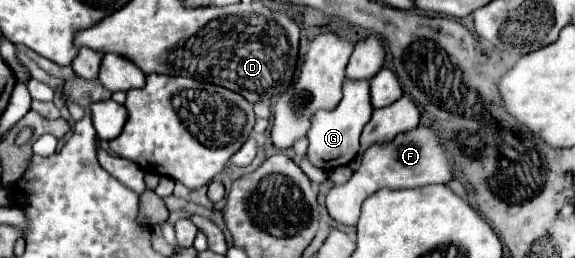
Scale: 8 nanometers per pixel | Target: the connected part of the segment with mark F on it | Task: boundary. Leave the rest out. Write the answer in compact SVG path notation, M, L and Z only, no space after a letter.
M415 127L413 131L397 135L389 145L371 145L363 153L363 163L353 177L343 183L335 185L327 195L327 211L329 215L343 223L343 225L357 225L361 205L367 195L377 193L379 189L407 189L407 187L423 187L433 183L449 183L455 175L451 171L449 159L445 149L441 147L441 139L431 127Z

